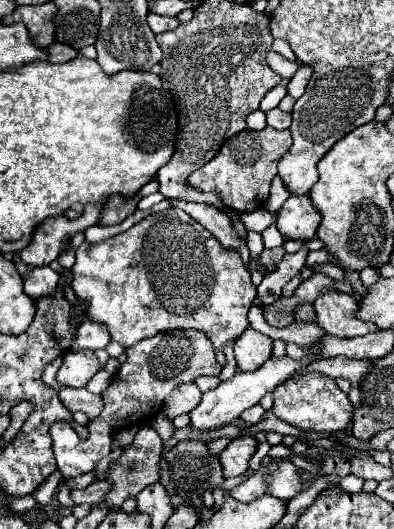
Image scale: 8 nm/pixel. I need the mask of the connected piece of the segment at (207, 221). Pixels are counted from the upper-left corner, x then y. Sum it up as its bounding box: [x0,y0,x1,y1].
[170,200,240,248]

